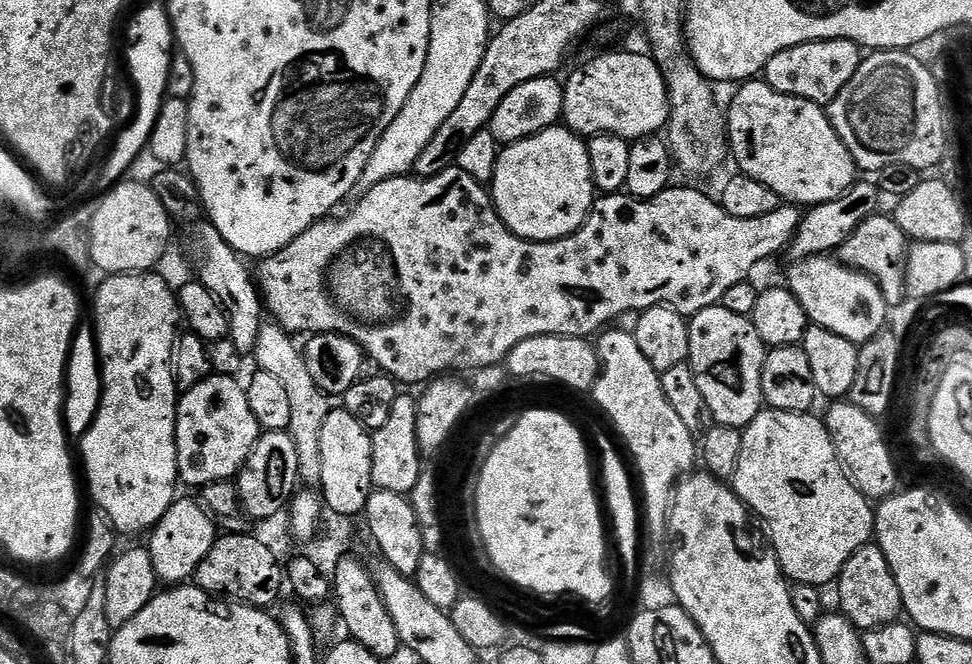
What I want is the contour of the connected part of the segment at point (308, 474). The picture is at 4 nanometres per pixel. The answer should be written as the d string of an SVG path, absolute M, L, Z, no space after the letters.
M264 322L258 330L257 346L254 351L256 358L255 367L259 371L272 375L282 381L286 395L290 401L290 426L288 433L294 438L294 446L298 446L298 470L300 480L309 489L319 489L322 478L322 422L332 413L333 405L329 397L310 378L306 370L304 353L301 345L295 344L293 333L288 332L283 326L275 322Z

